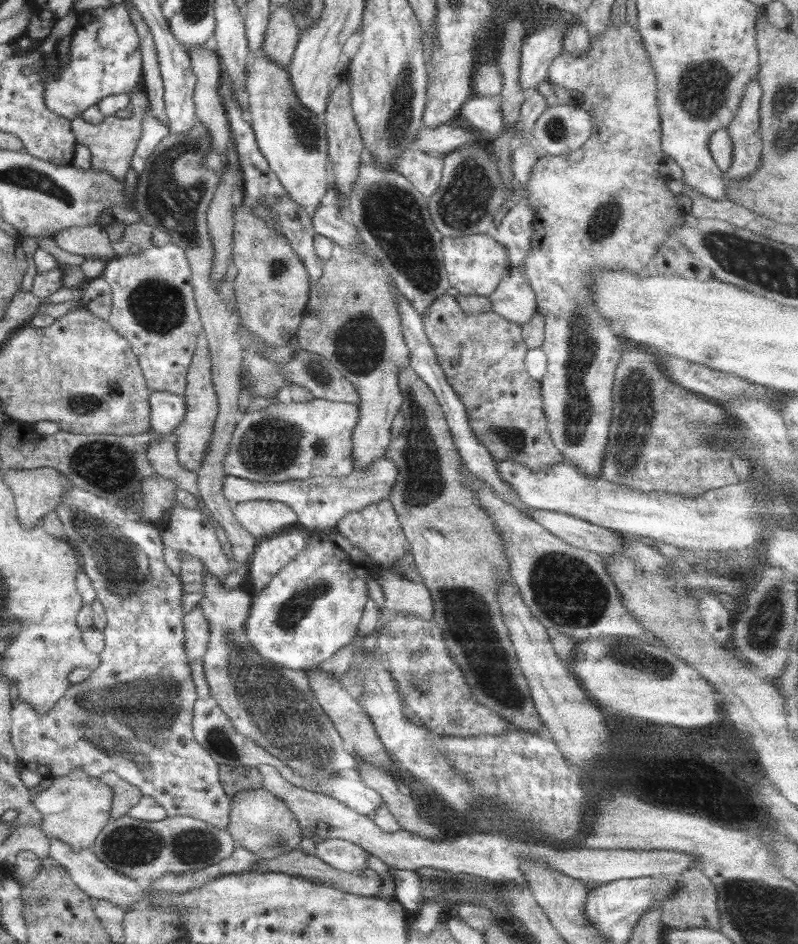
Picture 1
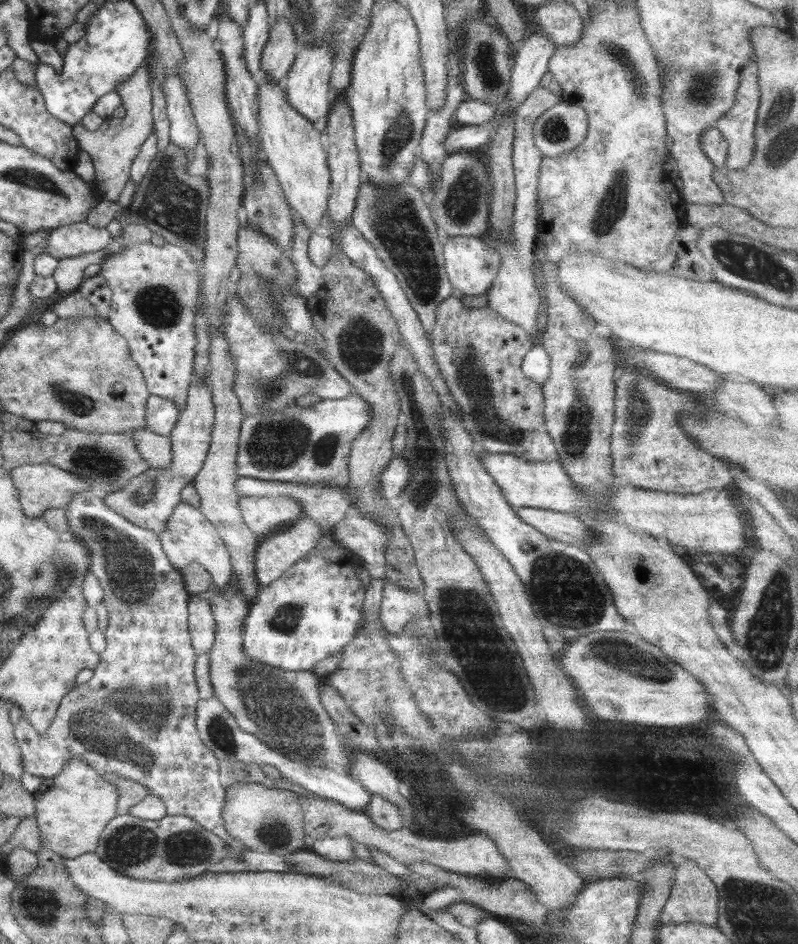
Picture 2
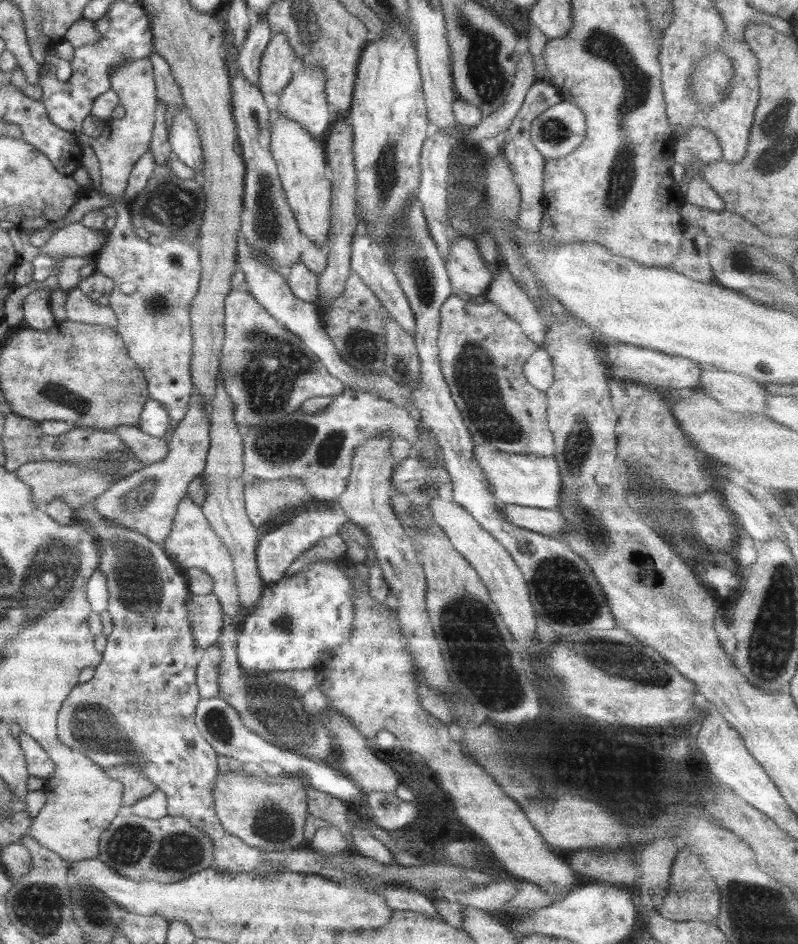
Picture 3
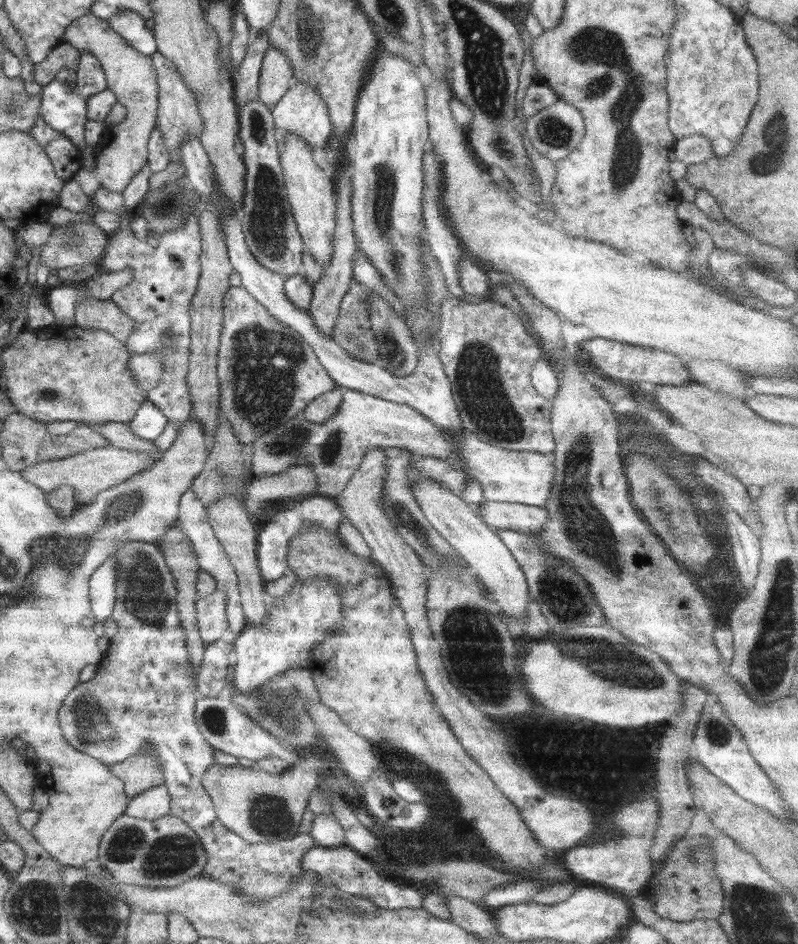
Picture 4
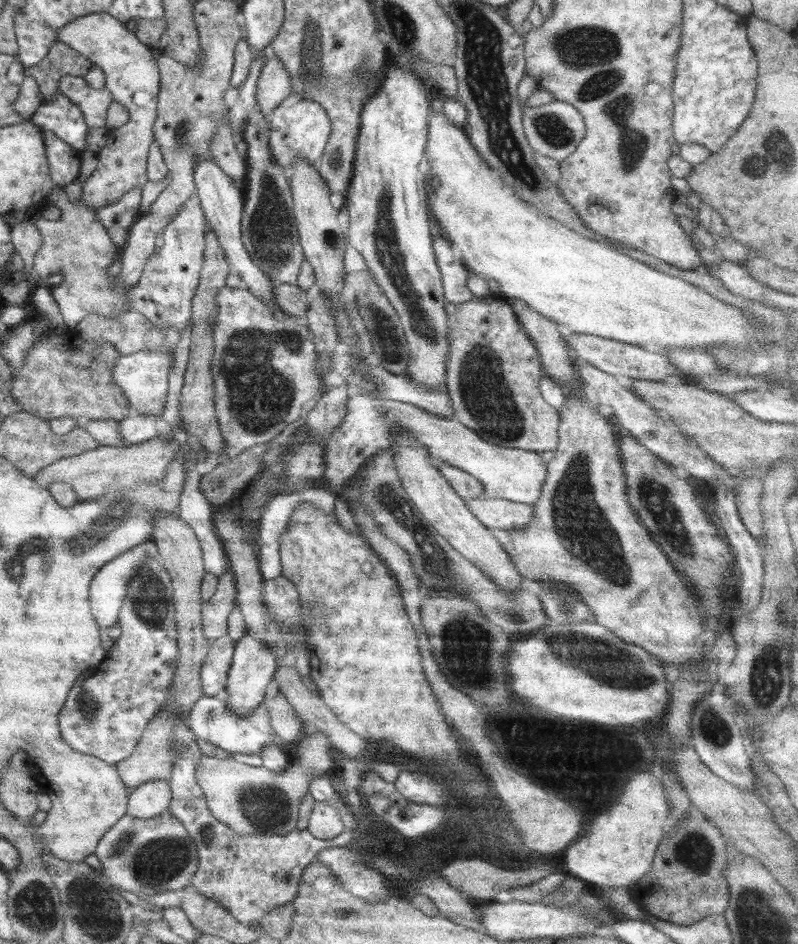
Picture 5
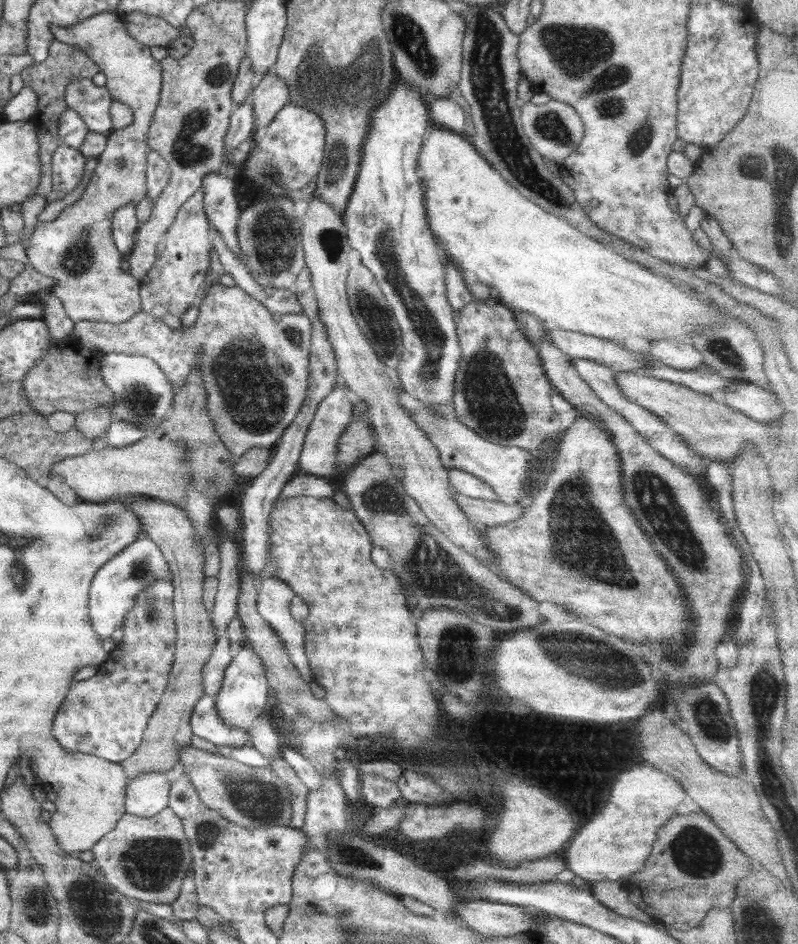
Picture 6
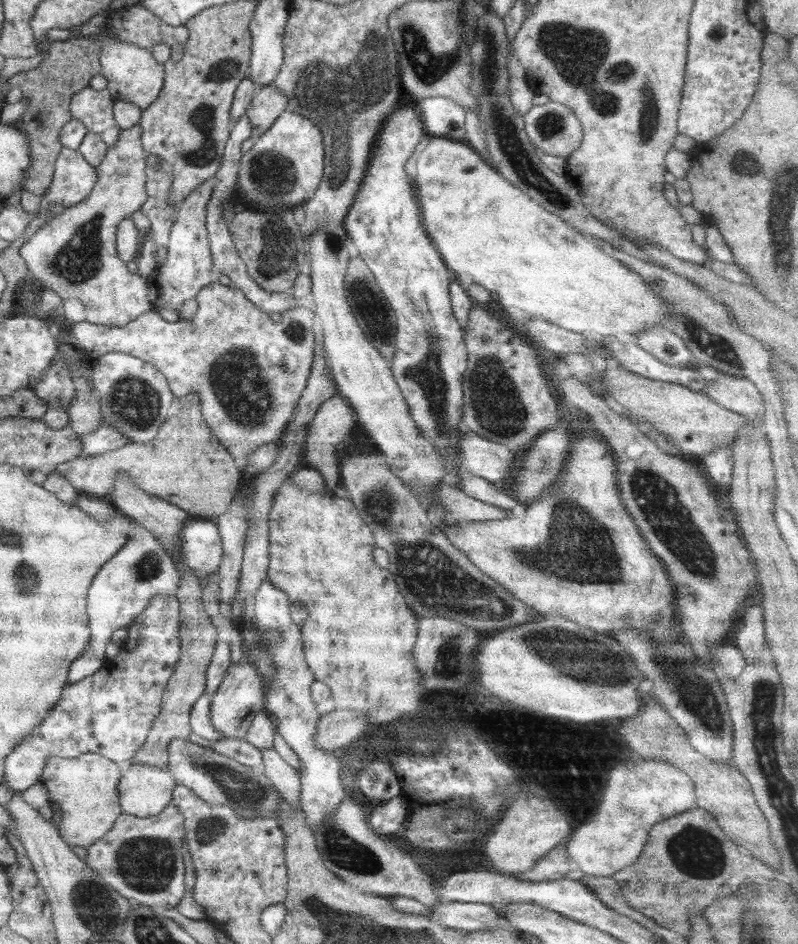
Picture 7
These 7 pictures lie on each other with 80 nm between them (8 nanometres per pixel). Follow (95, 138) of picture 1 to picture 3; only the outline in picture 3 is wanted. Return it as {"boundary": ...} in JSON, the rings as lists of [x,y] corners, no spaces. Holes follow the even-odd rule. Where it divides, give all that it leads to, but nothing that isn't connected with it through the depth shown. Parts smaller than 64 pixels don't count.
{"boundary":[[[148,57],[130,59],[109,74],[110,88],[125,109],[123,118],[108,120],[102,135],[94,139],[80,132],[77,136],[82,147],[90,146],[100,163],[102,190],[112,196],[123,195],[134,165],[149,149],[154,131],[156,103],[158,103],[153,66]]]}

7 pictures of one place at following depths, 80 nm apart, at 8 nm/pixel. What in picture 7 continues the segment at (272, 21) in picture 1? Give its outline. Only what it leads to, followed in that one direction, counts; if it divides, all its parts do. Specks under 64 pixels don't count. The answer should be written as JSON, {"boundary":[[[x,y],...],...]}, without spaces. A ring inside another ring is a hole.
{"boundary":[[[258,85],[258,92],[252,97],[248,109],[248,116],[252,124],[254,135],[262,135],[286,111],[288,100],[286,96],[273,85]]]}

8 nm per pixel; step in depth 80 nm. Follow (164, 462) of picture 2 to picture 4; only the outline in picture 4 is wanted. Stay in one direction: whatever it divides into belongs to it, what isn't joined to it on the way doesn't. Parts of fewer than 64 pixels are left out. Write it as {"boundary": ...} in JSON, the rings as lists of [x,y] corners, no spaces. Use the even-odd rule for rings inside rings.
{"boundary":[[[109,422],[106,424],[91,424],[89,427],[90,430],[101,434],[113,447],[145,452],[156,458],[160,458],[163,454],[153,441],[144,440],[132,434],[126,423]]]}

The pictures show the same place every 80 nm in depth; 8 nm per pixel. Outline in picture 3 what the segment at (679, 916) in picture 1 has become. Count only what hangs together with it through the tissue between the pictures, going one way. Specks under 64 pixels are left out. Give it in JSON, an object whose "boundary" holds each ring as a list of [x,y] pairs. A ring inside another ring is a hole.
{"boundary":[[[679,849],[670,871],[669,885],[657,912],[664,918],[673,921],[706,921],[714,923],[721,909],[721,894],[718,885],[704,867],[704,864],[694,856],[690,849]]]}

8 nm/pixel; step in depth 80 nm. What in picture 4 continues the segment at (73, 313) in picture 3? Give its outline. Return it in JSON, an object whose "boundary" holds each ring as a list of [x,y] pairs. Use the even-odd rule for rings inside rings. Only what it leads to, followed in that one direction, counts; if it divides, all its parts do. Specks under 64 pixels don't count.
{"boundary":[[[81,296],[77,302],[75,324],[82,328],[95,328],[127,342],[127,338],[135,328],[135,322],[110,298],[99,301],[94,298]]]}

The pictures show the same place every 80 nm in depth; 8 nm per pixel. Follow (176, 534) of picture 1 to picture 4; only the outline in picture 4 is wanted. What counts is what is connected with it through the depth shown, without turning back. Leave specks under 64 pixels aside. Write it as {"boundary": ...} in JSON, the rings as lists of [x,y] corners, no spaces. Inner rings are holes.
{"boundary":[[[188,489],[182,496],[179,504],[179,518],[176,526],[190,539],[192,550],[196,553],[198,566],[202,571],[208,572],[214,577],[217,590],[222,590],[226,594],[226,618],[228,621],[228,633],[225,639],[229,643],[234,643],[236,637],[244,630],[246,619],[241,606],[240,594],[238,591],[238,580],[234,565],[230,562],[226,551],[216,538],[213,528],[207,519],[207,507],[200,501],[198,496],[194,494],[192,489]]]}

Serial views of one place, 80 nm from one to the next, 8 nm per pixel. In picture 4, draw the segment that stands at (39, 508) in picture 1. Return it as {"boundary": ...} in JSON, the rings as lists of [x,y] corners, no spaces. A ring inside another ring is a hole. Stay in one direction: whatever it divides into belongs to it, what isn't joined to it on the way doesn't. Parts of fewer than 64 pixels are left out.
{"boundary":[[[112,445],[102,448],[86,449],[84,452],[63,459],[50,460],[27,466],[20,474],[46,494],[61,486],[72,487],[74,498],[78,505],[91,505],[95,496],[102,491],[118,486],[133,476],[145,470],[150,464],[154,464],[160,458],[153,457],[145,452],[136,452]]]}

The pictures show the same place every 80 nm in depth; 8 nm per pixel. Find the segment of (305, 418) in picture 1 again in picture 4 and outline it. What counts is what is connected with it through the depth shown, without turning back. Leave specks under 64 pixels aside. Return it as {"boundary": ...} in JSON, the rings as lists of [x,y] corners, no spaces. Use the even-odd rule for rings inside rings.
{"boundary":[[[342,387],[341,391],[342,402],[338,412],[324,424],[306,420],[301,411],[270,432],[261,434],[247,447],[250,472],[256,477],[272,476],[296,463],[308,463],[317,476],[316,494],[334,498],[344,490],[369,450],[400,447],[459,466],[481,484],[486,501],[535,507],[543,507],[547,503],[555,468],[546,455],[504,450],[478,439],[466,429],[457,439],[449,439],[440,427],[407,404],[398,404],[346,387]]]}

